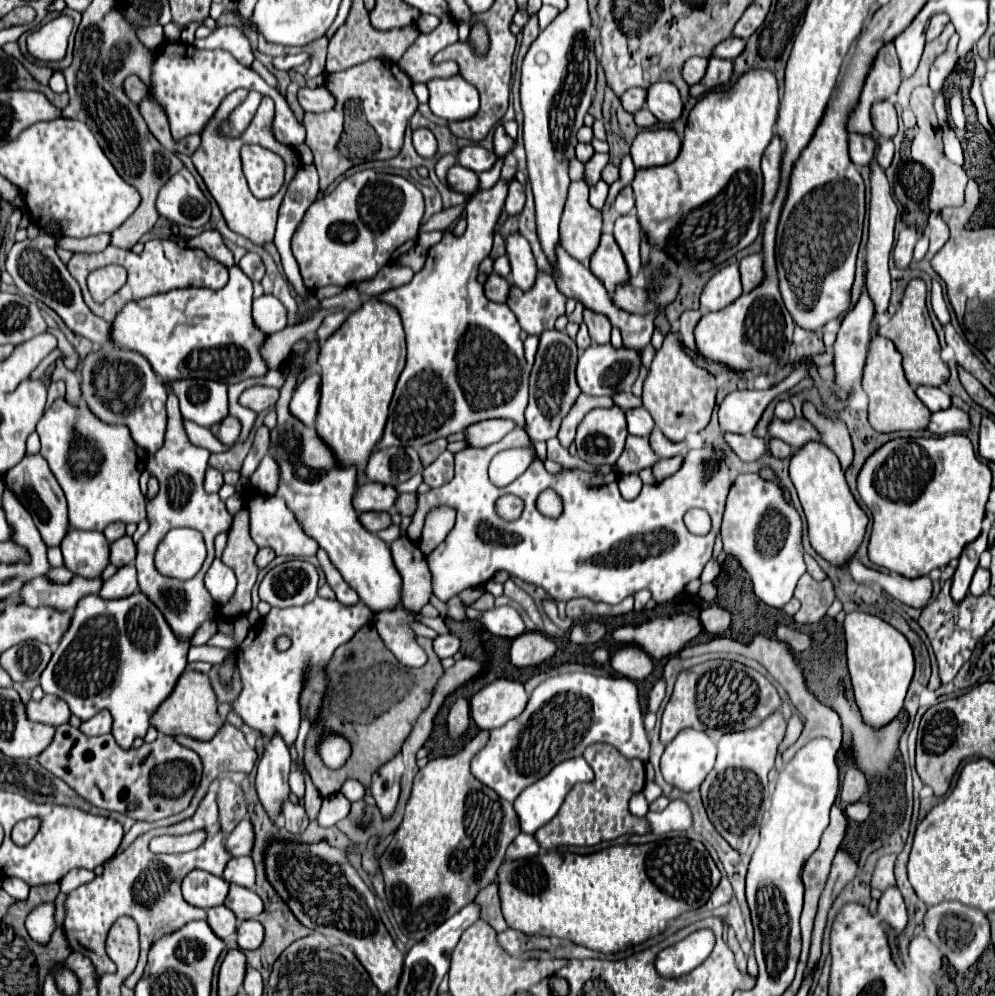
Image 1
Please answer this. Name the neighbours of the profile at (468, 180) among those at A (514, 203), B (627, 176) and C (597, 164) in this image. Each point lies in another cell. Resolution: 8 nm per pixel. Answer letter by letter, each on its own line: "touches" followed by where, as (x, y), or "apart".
A: apart
B: apart
C: apart

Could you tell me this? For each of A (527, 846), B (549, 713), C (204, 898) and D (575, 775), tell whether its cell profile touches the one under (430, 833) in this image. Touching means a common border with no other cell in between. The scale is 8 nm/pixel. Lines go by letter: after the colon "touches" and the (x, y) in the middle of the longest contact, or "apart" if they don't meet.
A: touches (509, 845)
B: touches (479, 779)
C: apart
D: touches (517, 817)

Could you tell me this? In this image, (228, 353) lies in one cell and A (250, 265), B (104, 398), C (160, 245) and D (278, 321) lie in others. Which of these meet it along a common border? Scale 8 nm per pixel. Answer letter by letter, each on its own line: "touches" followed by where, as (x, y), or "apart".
A: touches (244, 273)
B: touches (145, 357)
C: touches (173, 289)
D: touches (254, 321)

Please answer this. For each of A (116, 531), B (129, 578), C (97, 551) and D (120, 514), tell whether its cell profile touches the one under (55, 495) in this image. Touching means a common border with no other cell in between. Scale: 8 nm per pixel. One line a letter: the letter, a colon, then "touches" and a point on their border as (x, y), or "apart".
A: apart
B: apart
C: touches (64, 537)
D: touches (59, 486)

